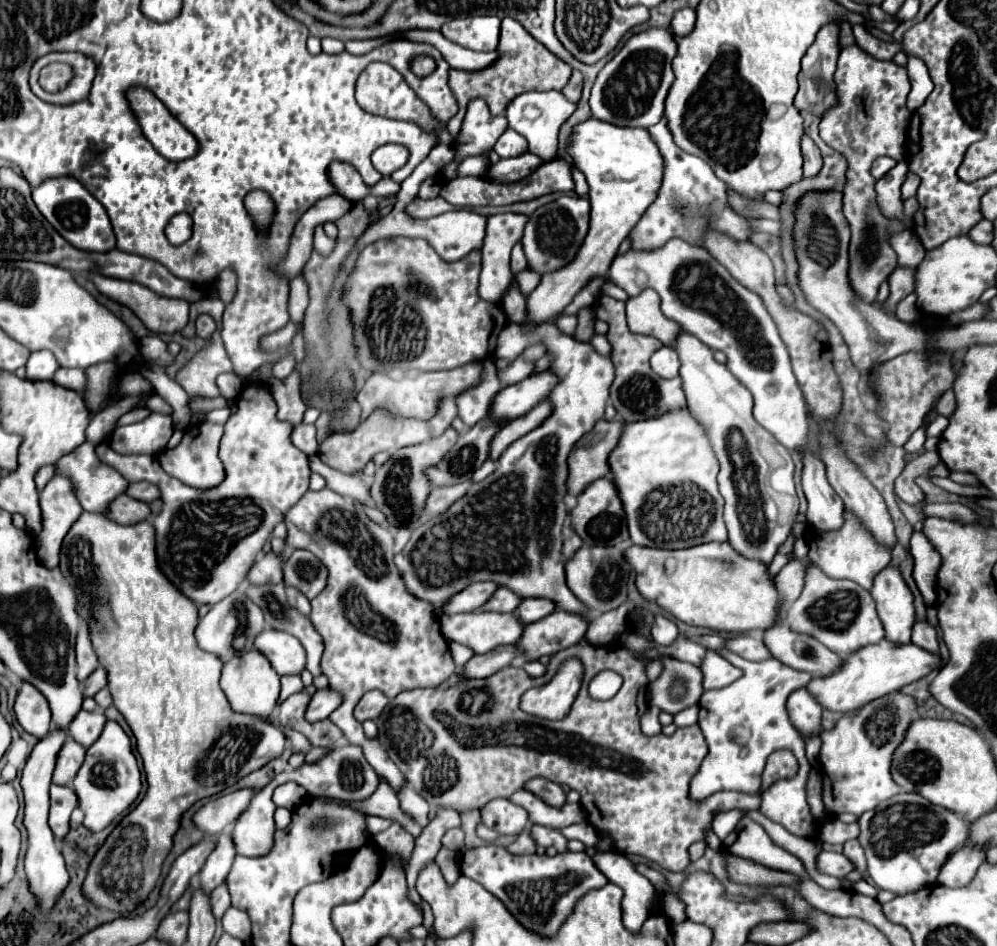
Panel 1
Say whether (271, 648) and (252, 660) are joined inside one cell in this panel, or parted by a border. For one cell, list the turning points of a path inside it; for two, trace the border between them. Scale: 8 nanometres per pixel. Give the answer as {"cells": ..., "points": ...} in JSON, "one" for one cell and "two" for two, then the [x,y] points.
{"cells":"two","points":[[254,648],[258,649],[267,658],[267,661],[270,661],[271,667],[273,667],[273,669],[275,669],[275,671],[280,676]]}

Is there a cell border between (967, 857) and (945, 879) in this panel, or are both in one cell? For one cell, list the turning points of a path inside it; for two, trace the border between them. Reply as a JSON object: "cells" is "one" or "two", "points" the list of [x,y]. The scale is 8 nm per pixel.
{"cells":"one","points":[[957,867]]}

